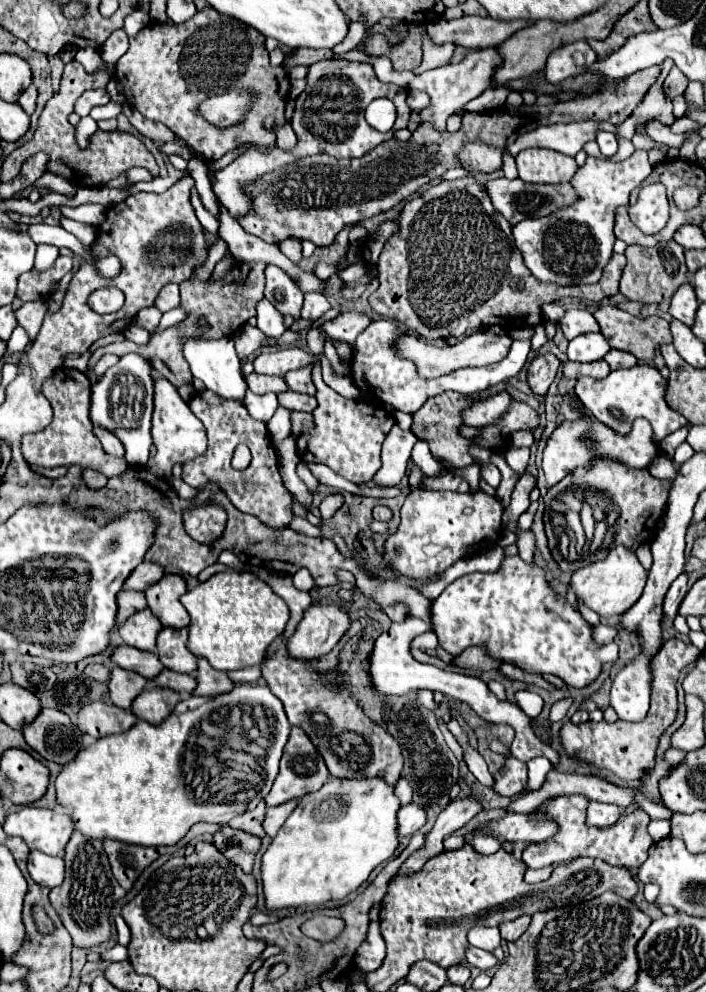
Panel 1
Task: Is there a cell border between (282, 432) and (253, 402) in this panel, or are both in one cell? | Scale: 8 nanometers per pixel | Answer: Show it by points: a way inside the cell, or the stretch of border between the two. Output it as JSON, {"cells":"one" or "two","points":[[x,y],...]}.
{"cells":"two","points":[[266,424],[267,421],[269,421],[269,419],[271,419],[271,417],[273,417],[273,415],[277,412],[277,409],[280,406]]}

